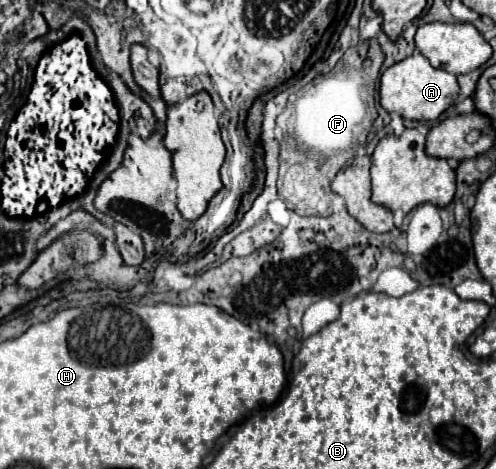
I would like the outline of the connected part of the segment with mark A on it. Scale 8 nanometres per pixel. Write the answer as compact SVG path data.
M418 50L412 56L404 58L402 62L396 62L396 66L386 68L384 74L380 76L380 106L390 114L392 112L400 114L404 120L412 122L438 120L438 116L454 102L456 96L458 96L456 76L446 70L432 68Z

